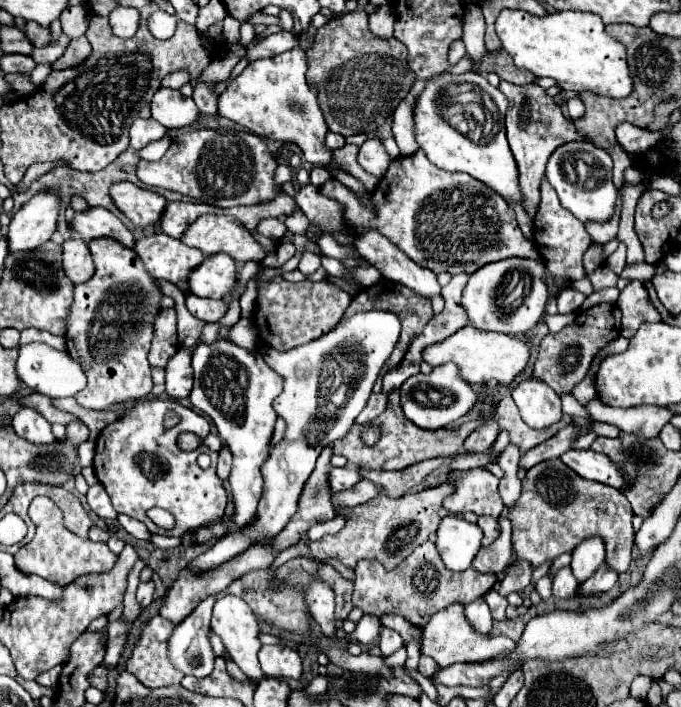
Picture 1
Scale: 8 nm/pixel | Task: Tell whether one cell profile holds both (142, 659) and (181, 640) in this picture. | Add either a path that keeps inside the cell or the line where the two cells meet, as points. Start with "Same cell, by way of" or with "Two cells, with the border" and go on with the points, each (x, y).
Two cells, with the border (176, 625), (173, 635), (171, 636), (171, 638), (168, 639), (168, 657), (170, 658), (172, 665), (175, 666), (177, 670), (183, 672), (184, 675)

